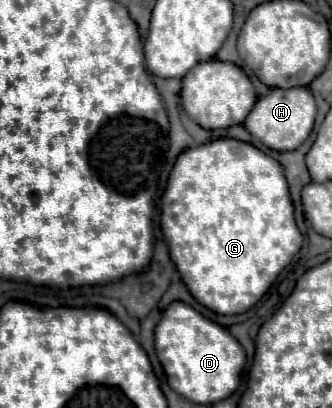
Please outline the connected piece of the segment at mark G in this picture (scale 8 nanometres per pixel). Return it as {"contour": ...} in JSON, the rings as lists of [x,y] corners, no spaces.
{"contour":[[[233,138],[211,140],[177,156],[161,196],[161,232],[189,294],[217,314],[243,314],[257,304],[303,242],[295,224],[283,166],[253,144]]]}

